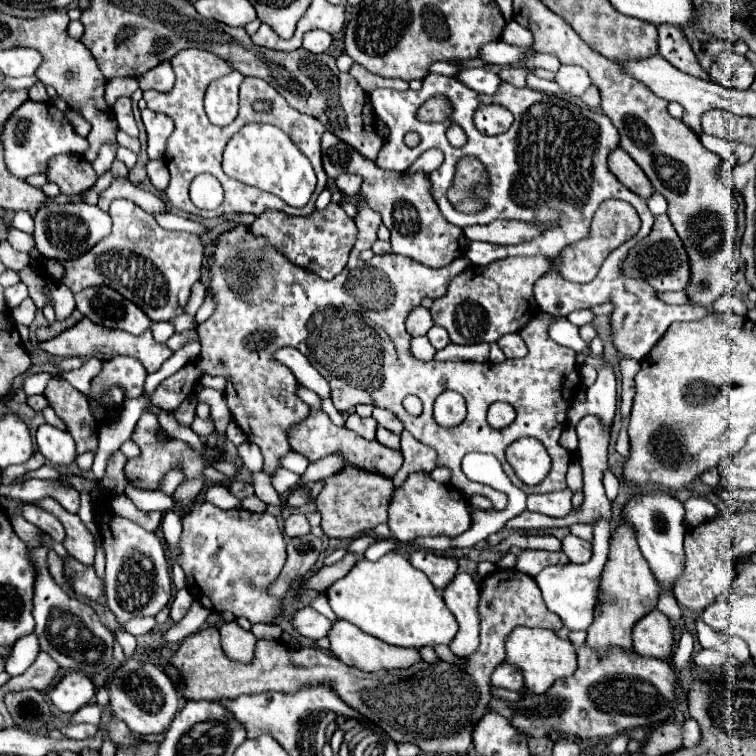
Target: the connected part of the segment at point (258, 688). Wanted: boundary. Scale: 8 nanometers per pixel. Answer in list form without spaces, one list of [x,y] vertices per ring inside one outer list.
[[[496,568],[496,572],[482,580],[478,616],[480,646],[474,654],[464,658],[464,666],[468,668],[440,660],[442,672],[428,672],[430,664],[426,662],[402,670],[362,672],[318,648],[292,650],[278,640],[258,640],[252,662],[242,664],[226,656],[220,646],[218,628],[214,626],[188,636],[170,658],[170,664],[182,672],[186,684],[182,694],[190,700],[236,698],[272,690],[292,694],[304,686],[328,684],[340,700],[380,726],[396,744],[412,742],[426,754],[466,754],[472,746],[474,726],[488,712],[488,702],[492,698],[490,676],[494,668],[504,662],[504,640],[508,632],[512,632],[514,626],[562,628],[562,620],[546,608],[534,578],[516,568]]]

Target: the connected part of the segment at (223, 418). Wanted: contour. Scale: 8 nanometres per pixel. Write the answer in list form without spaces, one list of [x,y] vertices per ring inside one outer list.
[[[204,388],[204,390],[200,390],[200,402],[210,404],[210,416],[212,416],[216,434],[220,438],[224,438],[226,436],[226,428],[232,422],[232,416],[230,416],[228,406],[226,406],[226,400],[224,400],[224,394],[222,392],[216,392],[216,390]]]

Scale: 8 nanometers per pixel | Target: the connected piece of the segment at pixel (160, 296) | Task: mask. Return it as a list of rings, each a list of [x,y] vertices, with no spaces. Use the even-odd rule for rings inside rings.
[[[114,200],[108,210],[112,218],[110,236],[102,238],[86,254],[74,260],[42,260],[42,276],[64,284],[78,294],[92,286],[108,286],[126,300],[138,304],[154,322],[172,320],[184,312],[190,288],[200,280],[200,262],[204,242],[190,232],[168,232],[156,224],[152,214],[130,200]],[[132,228],[132,236],[130,236]]]

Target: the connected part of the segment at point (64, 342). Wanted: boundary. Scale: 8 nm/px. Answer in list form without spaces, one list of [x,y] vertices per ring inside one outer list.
[[[82,318],[76,326],[72,326],[70,330],[62,332],[56,338],[52,338],[50,342],[42,342],[40,348],[50,352],[50,354],[54,354],[54,356],[62,356],[62,358],[68,358],[68,356],[78,356],[78,358],[96,356],[100,360],[112,360],[116,356],[132,356],[132,358],[142,362],[146,372],[160,370],[162,362],[172,356],[172,352],[168,350],[166,344],[156,344],[152,340],[152,332],[150,330],[146,330],[140,336],[132,336],[132,334],[126,334],[126,332],[120,332],[120,330],[110,330],[110,328],[98,326],[98,324],[92,324],[88,318]]]

